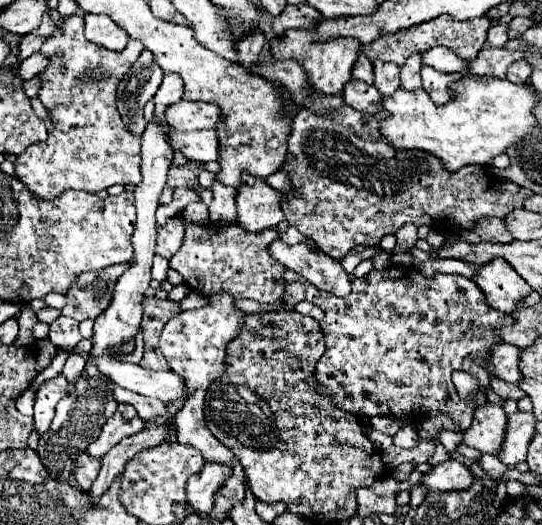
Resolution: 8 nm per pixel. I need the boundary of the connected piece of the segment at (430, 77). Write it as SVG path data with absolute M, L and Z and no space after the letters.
M422 66L422 84L424 90L430 94L430 98L436 104L446 104L454 98L454 90L450 88L452 82L458 82L462 76L460 74L440 74L434 68Z

